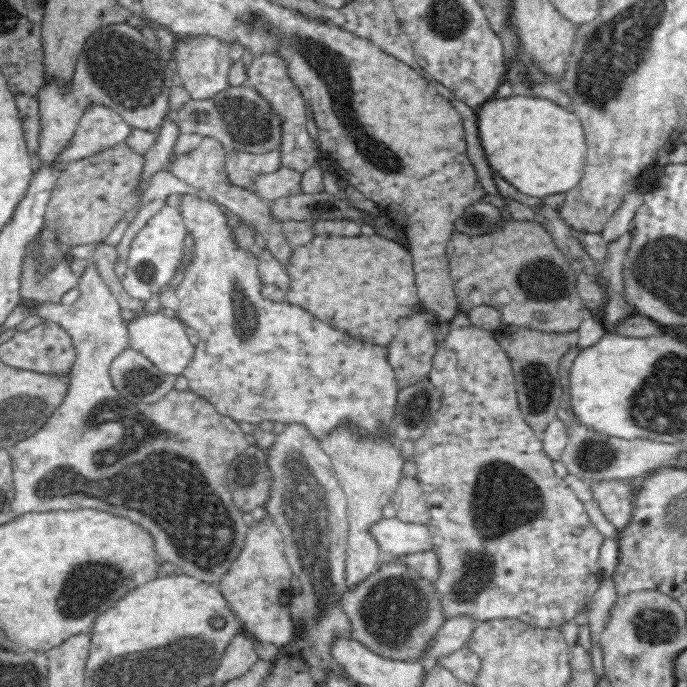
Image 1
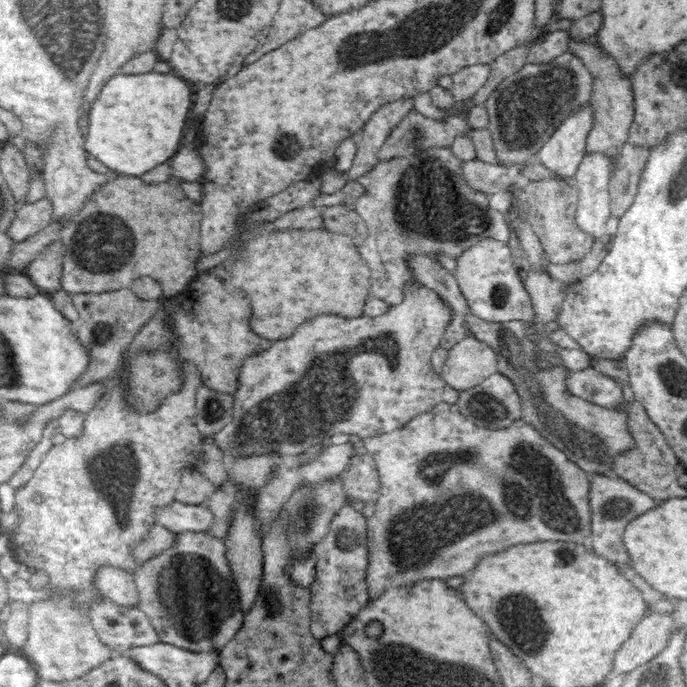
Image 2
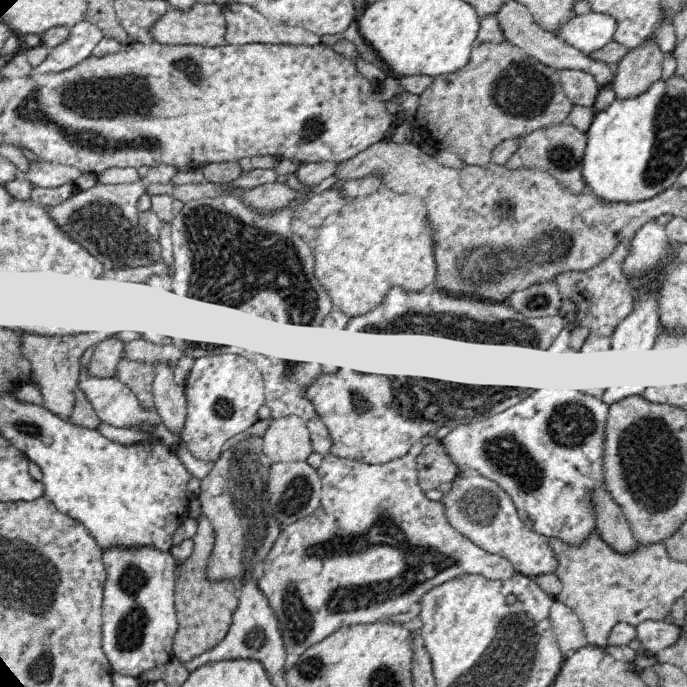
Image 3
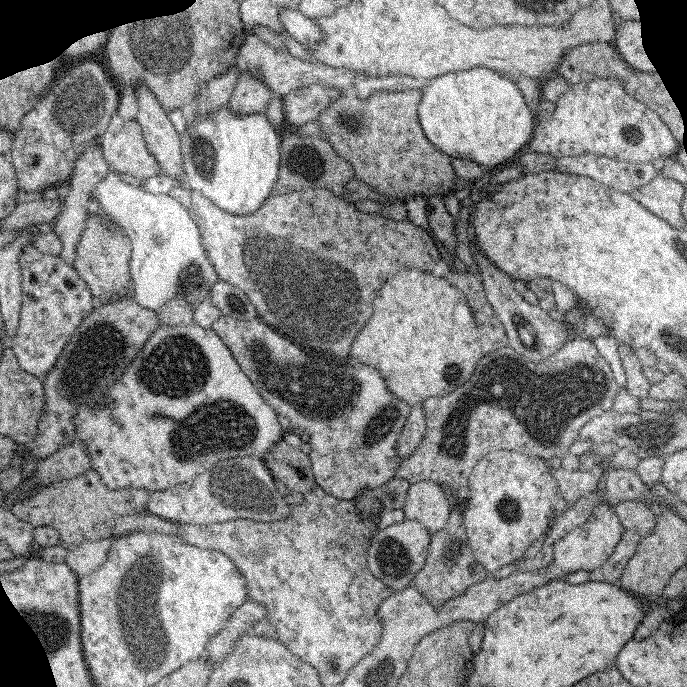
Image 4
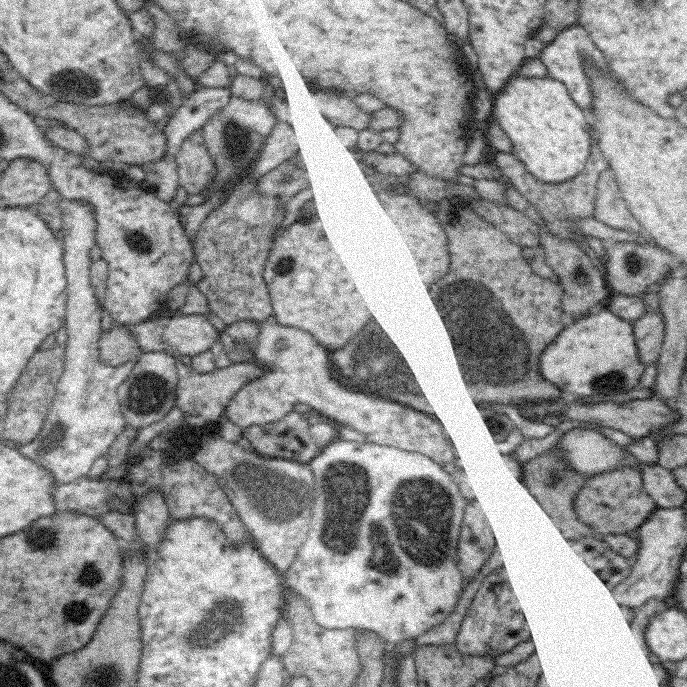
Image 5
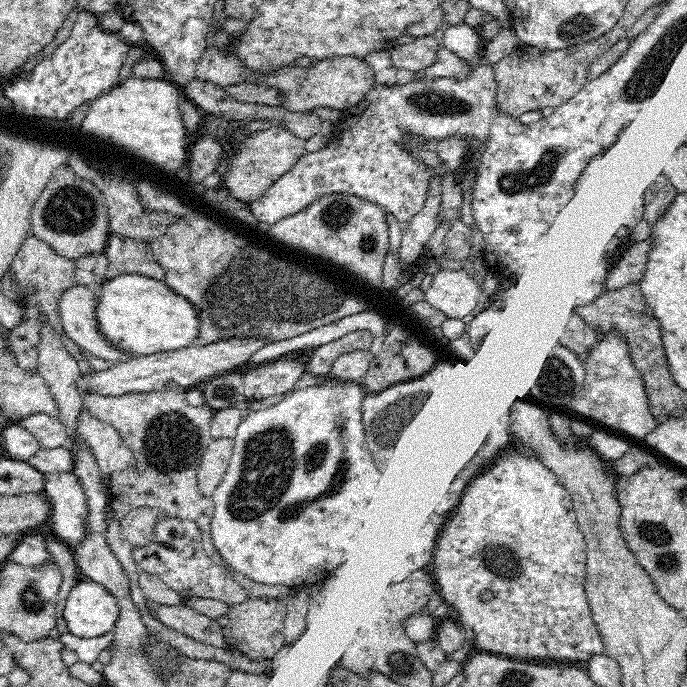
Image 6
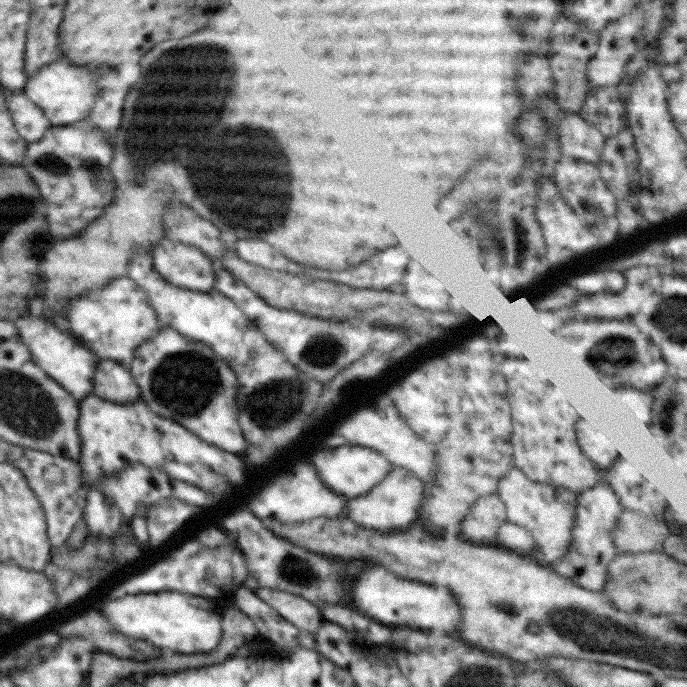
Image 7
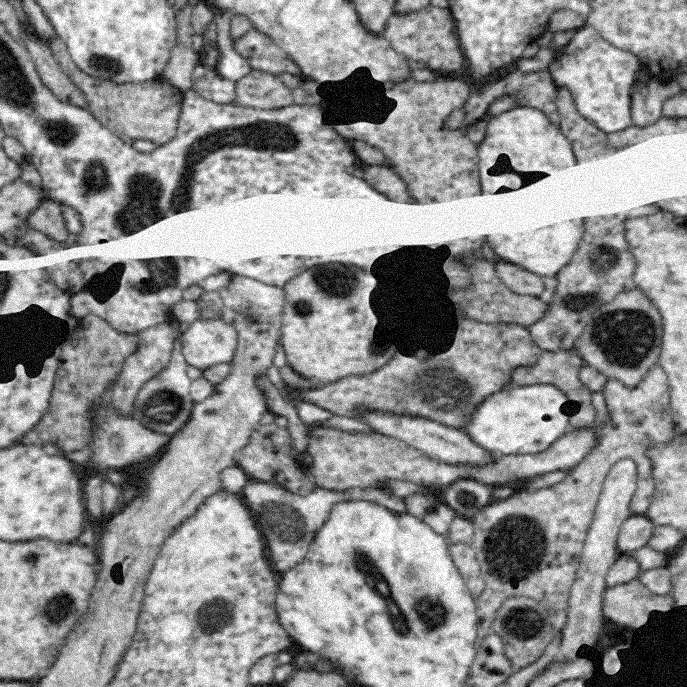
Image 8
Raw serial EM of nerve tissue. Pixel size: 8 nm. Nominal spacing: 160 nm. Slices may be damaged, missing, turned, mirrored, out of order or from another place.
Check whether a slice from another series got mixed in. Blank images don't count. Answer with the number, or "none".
7

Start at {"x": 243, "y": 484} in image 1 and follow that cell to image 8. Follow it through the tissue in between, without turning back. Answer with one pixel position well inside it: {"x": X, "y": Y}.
{"x": 269, "y": 457}

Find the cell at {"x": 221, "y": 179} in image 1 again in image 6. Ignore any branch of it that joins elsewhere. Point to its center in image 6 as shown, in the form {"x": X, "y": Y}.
{"x": 686, "y": 169}

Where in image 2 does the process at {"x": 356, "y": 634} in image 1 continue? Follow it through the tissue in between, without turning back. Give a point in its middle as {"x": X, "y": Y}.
{"x": 187, "y": 591}

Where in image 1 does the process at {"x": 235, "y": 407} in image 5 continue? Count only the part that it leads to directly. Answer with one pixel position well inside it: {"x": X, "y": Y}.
{"x": 259, "y": 361}

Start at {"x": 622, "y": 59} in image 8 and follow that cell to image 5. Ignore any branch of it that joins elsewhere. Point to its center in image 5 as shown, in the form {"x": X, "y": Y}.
{"x": 567, "y": 59}

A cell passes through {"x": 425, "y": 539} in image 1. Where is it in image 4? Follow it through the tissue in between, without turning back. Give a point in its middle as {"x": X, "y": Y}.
{"x": 163, "y": 239}

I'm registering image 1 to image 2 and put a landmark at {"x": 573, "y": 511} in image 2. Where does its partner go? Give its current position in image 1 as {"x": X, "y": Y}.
{"x": 40, "y": 474}

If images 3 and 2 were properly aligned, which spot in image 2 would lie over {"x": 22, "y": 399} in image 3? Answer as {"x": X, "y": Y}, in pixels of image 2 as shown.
{"x": 655, "y": 169}

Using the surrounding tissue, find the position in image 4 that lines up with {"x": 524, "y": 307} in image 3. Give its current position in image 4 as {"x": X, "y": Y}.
{"x": 259, "y": 318}

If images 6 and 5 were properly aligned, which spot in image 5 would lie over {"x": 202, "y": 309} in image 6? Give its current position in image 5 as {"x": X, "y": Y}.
{"x": 522, "y": 352}

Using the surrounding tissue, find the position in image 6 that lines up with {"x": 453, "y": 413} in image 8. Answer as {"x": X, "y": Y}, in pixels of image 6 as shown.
{"x": 241, "y": 315}

